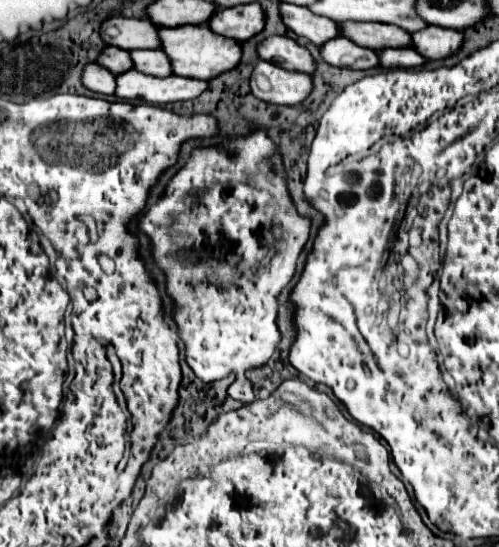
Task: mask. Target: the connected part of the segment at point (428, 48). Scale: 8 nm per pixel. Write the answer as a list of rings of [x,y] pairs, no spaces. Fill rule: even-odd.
[[[428,26],[422,32],[414,32],[412,40],[414,40],[416,52],[420,52],[430,60],[442,60],[460,52],[464,36],[460,30]]]

